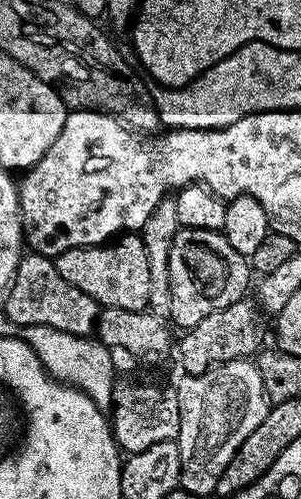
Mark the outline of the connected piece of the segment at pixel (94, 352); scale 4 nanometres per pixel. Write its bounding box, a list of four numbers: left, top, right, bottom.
[17,325,117,409]

